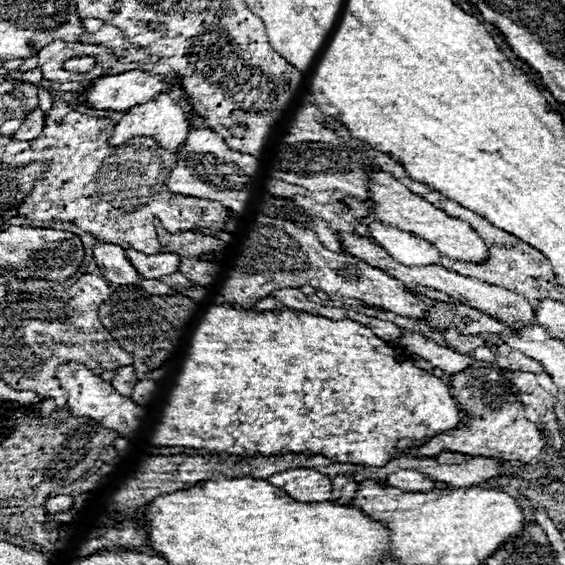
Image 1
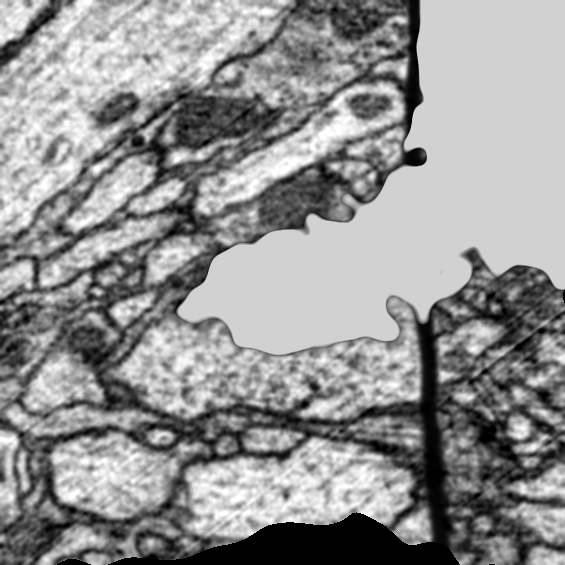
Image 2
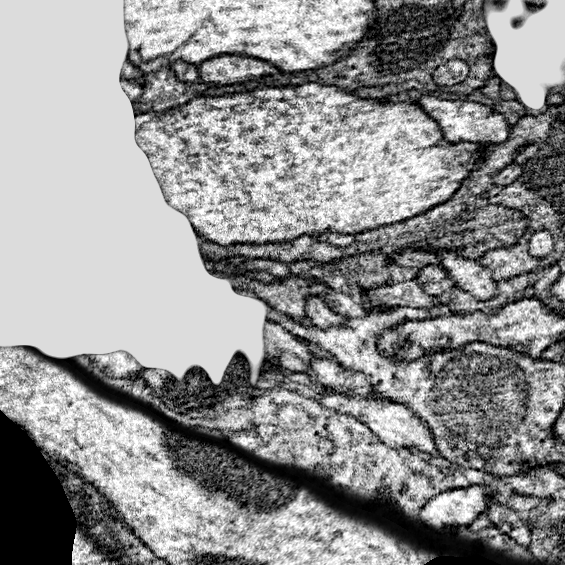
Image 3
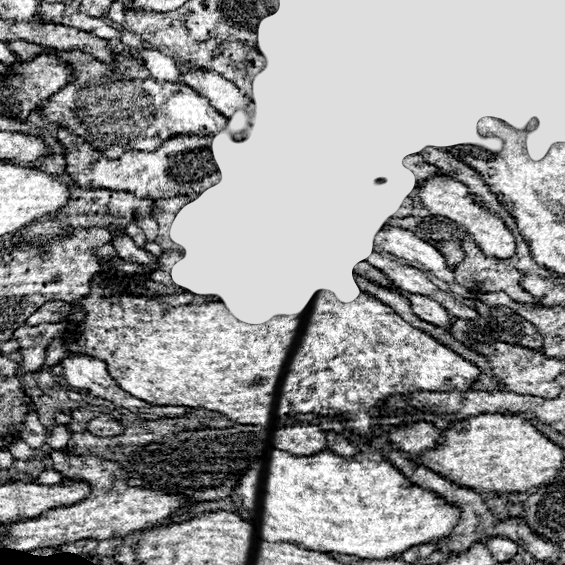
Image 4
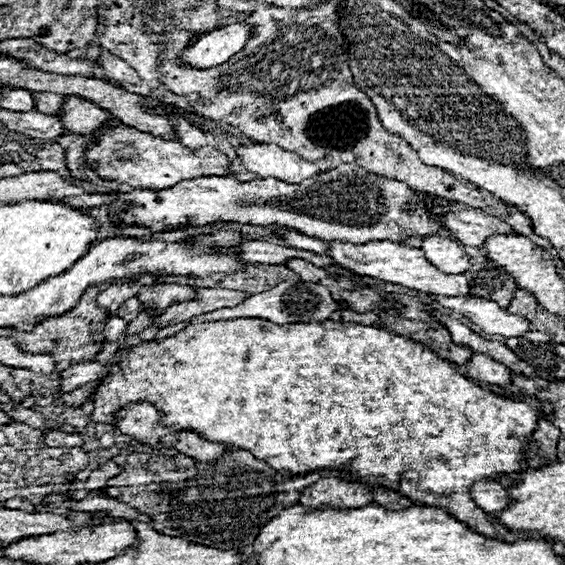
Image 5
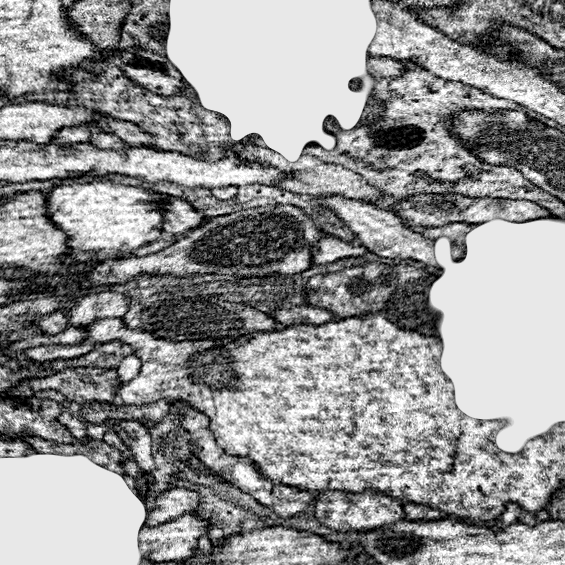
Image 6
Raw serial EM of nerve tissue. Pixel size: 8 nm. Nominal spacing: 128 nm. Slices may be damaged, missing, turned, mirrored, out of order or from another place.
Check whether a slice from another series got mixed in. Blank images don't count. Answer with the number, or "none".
none

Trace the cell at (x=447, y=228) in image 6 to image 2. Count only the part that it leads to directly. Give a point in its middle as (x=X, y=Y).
(x=161, y=197)

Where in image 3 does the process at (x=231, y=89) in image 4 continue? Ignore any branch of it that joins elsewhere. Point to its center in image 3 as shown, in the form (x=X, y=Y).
(x=396, y=426)

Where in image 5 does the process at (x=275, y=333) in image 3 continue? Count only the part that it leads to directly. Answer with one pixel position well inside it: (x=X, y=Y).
(x=397, y=264)

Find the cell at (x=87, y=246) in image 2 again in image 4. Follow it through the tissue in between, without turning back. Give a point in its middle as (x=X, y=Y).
(x=481, y=274)

